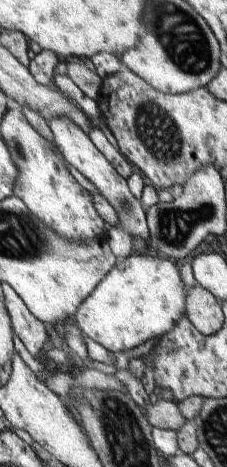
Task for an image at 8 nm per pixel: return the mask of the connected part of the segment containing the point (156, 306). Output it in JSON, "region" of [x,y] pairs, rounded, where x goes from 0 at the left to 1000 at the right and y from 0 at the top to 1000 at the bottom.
{"region":[[[581,537],[524,555],[511,572],[427,608],[405,632],[352,653],[322,687],[370,719],[427,730],[471,752],[498,756],[559,752],[559,747],[612,743],[656,726],[700,724],[753,711],[811,677],[824,679],[819,638],[828,634],[797,582],[744,552],[718,555],[683,546]]]}

